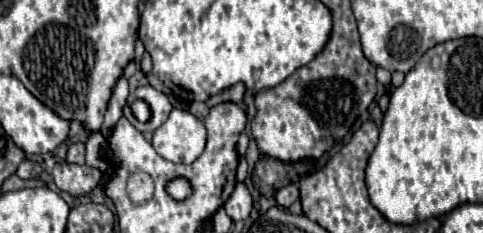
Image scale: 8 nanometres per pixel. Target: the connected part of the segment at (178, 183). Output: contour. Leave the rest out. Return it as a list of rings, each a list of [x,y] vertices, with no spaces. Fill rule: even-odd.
[[[183,176],[171,178],[171,180],[165,184],[165,190],[167,190],[167,194],[169,194],[171,198],[175,198],[175,200],[187,200],[187,198],[191,196],[191,192],[193,192],[189,180],[185,180]]]

